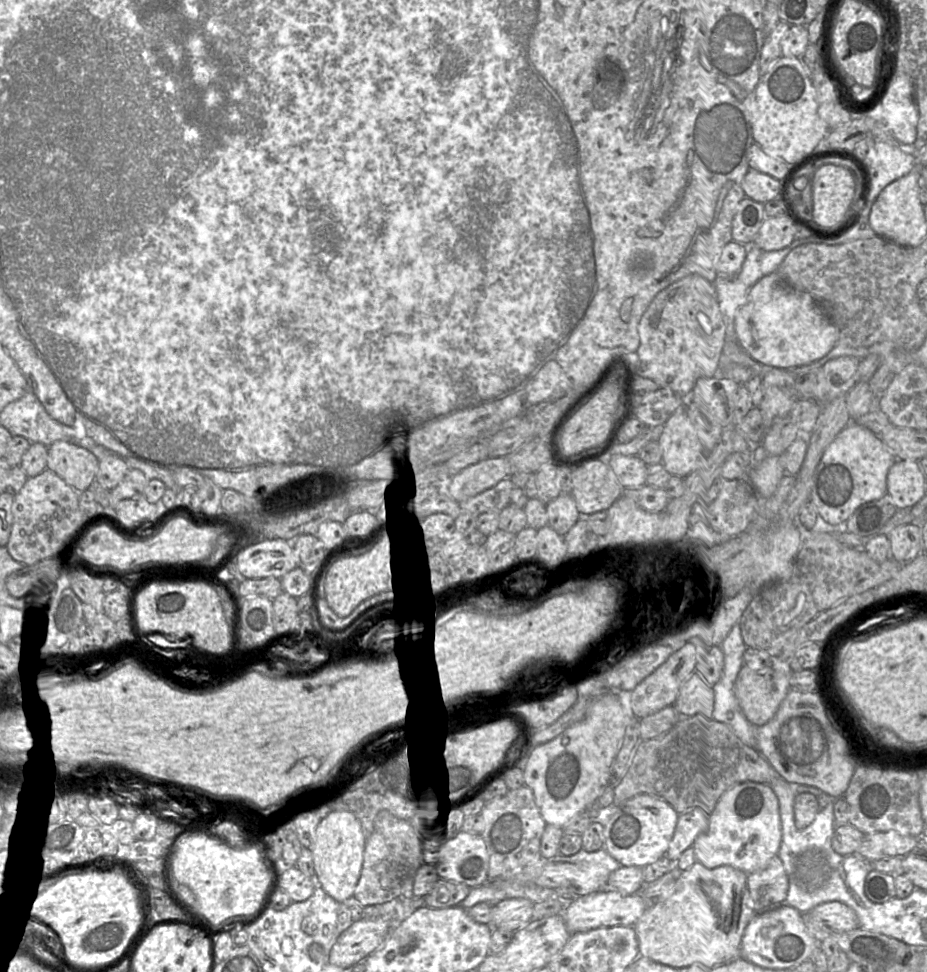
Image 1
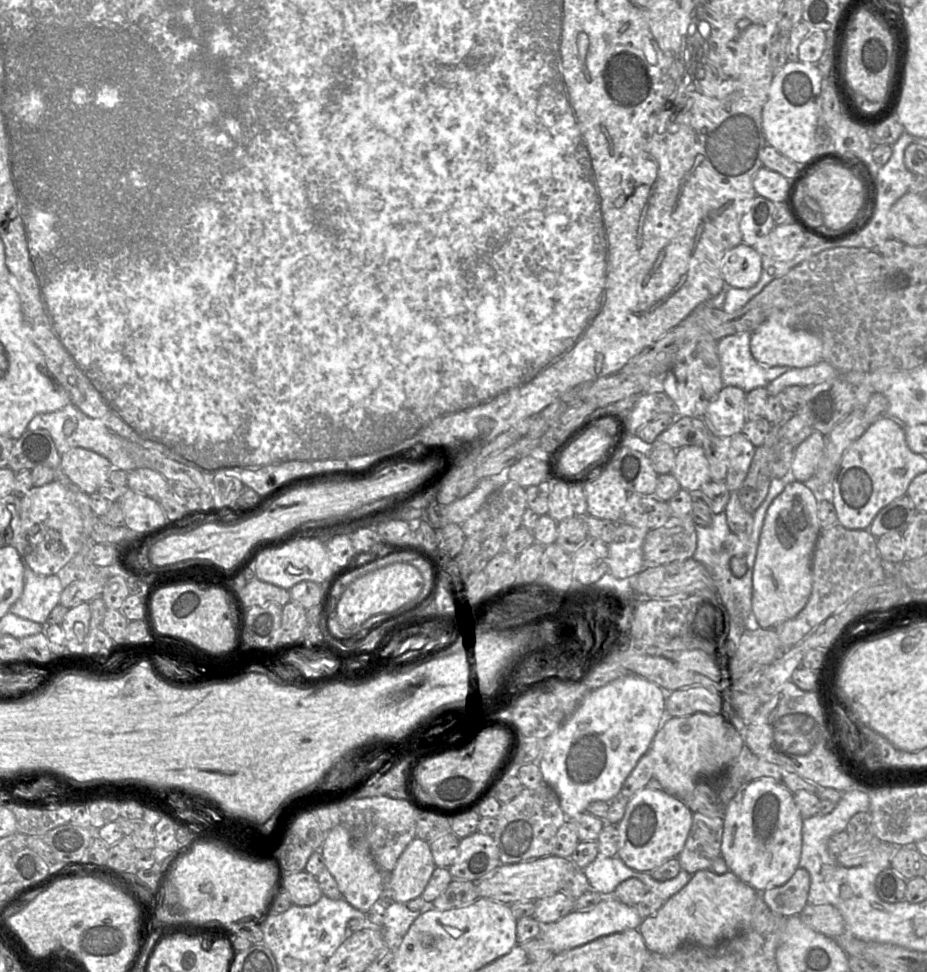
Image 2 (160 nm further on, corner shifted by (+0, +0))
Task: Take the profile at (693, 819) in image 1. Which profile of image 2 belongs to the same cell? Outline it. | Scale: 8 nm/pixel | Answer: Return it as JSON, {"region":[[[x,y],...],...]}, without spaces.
{"region":[[[692,812],[692,824],[685,845],[677,856],[681,870],[694,874],[709,870],[720,857],[723,835],[723,818]]]}

